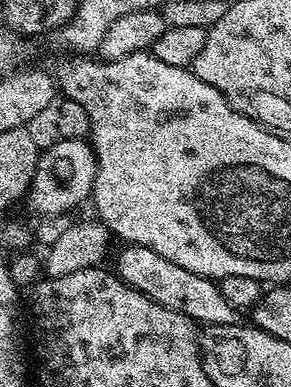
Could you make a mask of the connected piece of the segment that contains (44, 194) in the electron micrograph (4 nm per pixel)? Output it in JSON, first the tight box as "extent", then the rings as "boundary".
{"extent":[26,139,98,218],"boundary":[[[57,139],[55,143],[41,151],[40,161],[26,197],[26,204],[29,204],[40,218],[71,213],[72,208],[78,207],[83,200],[85,203],[92,195],[94,178],[98,174],[96,151],[87,139]]]}

